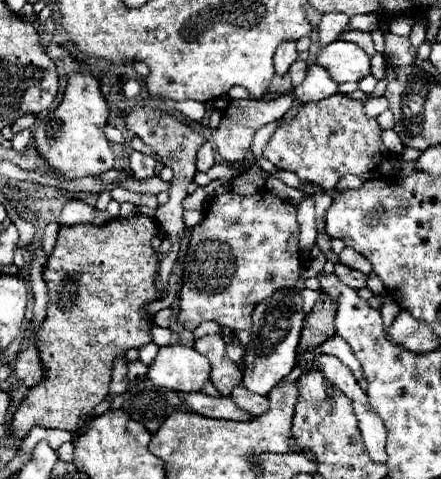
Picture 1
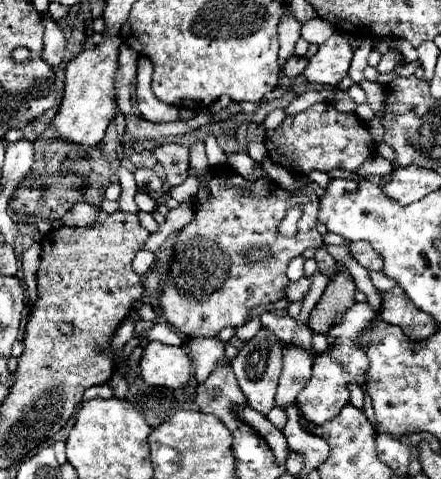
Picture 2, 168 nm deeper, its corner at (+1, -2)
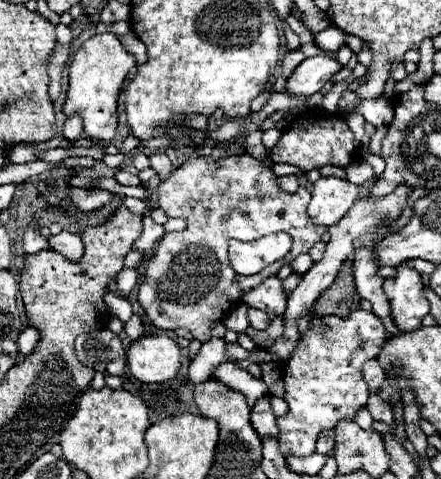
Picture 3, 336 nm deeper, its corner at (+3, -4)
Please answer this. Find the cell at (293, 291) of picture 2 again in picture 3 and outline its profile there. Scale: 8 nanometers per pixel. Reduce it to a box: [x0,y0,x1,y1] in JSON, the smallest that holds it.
[241,277,287,315]

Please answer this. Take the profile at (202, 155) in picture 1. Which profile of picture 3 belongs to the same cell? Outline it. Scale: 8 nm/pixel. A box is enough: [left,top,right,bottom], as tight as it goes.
[121,33,147,65]

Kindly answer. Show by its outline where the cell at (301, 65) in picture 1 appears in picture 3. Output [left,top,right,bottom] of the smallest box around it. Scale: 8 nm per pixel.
[281,49,305,77]

